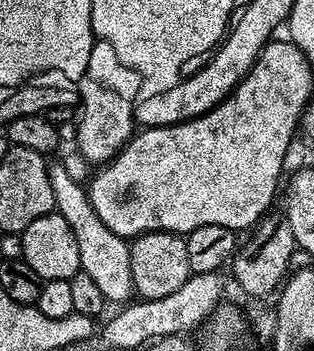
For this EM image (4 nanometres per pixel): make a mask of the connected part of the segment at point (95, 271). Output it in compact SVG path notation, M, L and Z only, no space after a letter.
M50 162L48 179L51 181L55 211L63 215L74 232L75 243L79 248L79 259L83 273L90 275L98 284L106 302L121 305L134 296L134 280L131 279L131 261L128 240L113 231L96 214L90 203L88 190L79 185L70 171L61 163Z

